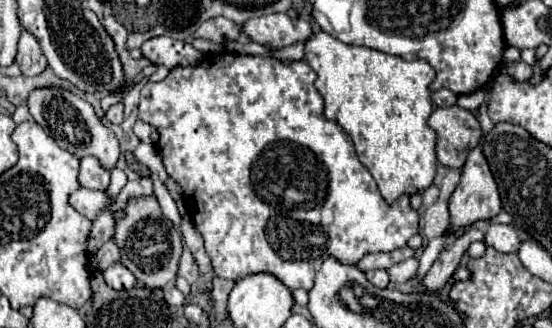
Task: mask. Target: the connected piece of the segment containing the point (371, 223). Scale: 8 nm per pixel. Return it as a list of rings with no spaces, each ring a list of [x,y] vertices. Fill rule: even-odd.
[[[222,52],[222,54],[206,56],[196,66],[172,68],[170,74],[162,82],[146,82],[140,92],[140,104],[138,104],[140,120],[152,124],[158,130],[158,134],[160,134],[158,148],[162,154],[162,164],[164,164],[168,176],[180,184],[184,200],[188,200],[186,208],[188,208],[198,232],[204,238],[204,248],[206,248],[206,254],[210,256],[212,270],[220,278],[242,280],[246,276],[266,272],[266,274],[276,276],[290,290],[296,290],[296,288],[310,290],[314,284],[314,276],[318,274],[318,270],[326,258],[336,256],[338,262],[356,264],[366,254],[392,252],[392,250],[404,248],[406,242],[410,240],[410,236],[418,234],[418,212],[410,206],[410,196],[402,194],[394,204],[384,202],[376,180],[358,160],[352,138],[342,130],[342,126],[338,122],[328,120],[324,116],[324,98],[314,88],[314,80],[316,80],[316,72],[308,66],[306,60],[296,60],[292,64],[284,64],[276,58]],[[326,206],[332,212],[332,220],[328,224],[322,222],[322,208],[326,208]]]

